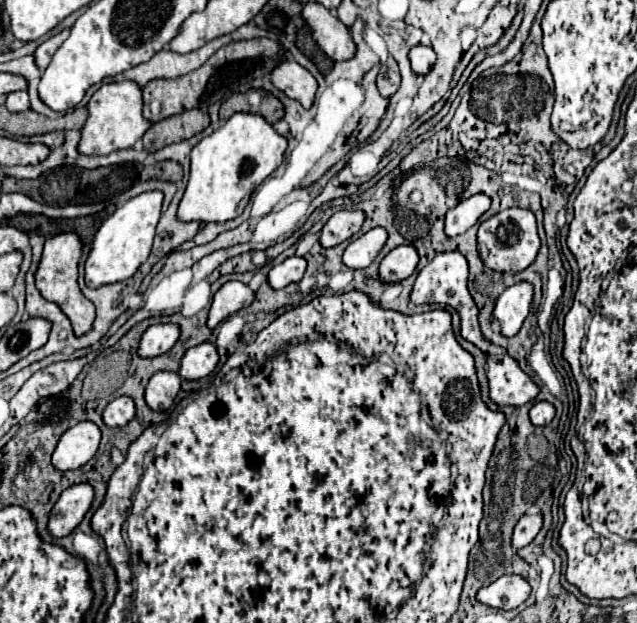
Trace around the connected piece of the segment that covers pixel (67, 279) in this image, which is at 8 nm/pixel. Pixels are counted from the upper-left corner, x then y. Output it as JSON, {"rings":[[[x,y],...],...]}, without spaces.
{"rings":[[[58,233],[58,235],[46,239],[42,259],[40,259],[40,265],[36,269],[36,287],[38,287],[38,291],[42,293],[44,299],[56,303],[62,309],[62,313],[70,319],[76,337],[88,333],[92,329],[92,323],[94,323],[94,317],[96,317],[94,303],[88,301],[82,295],[80,287],[78,287],[78,261],[80,261],[80,255],[82,255],[82,243],[80,243],[78,235],[76,233]]]}

